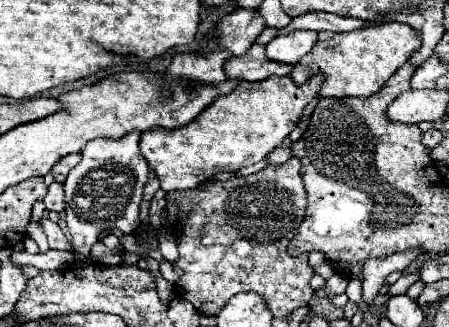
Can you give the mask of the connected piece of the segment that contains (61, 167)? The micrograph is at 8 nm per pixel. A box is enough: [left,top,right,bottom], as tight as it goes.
[52,153,80,183]

